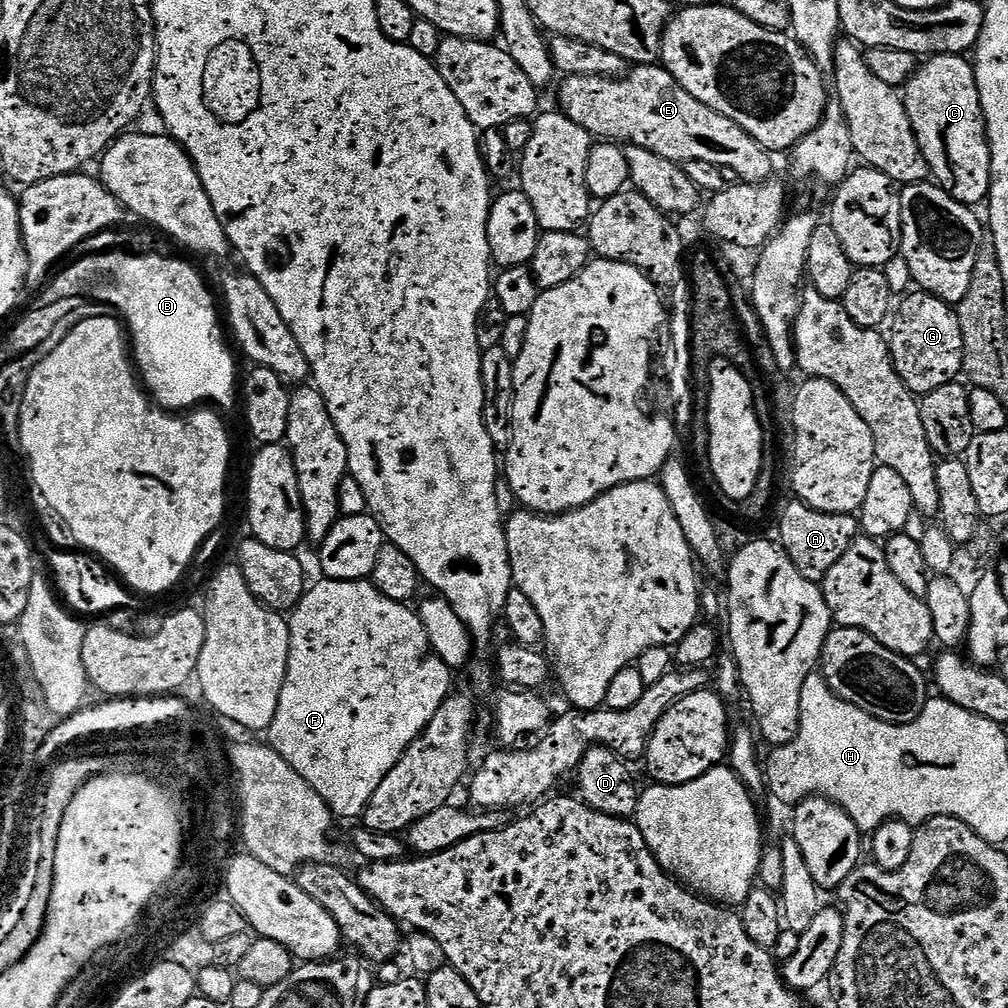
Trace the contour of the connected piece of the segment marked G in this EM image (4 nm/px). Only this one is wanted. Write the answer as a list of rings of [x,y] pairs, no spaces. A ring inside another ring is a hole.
[[[916,290],[913,296],[906,297],[901,304],[899,301],[895,316],[896,329],[893,330],[892,336],[890,335],[892,361],[896,373],[913,396],[928,396],[938,390],[938,386],[953,383],[965,371],[962,326],[953,305],[939,300],[937,296],[931,296],[928,292]]]

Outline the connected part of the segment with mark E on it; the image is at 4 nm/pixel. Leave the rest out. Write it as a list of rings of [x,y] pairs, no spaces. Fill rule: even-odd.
[[[641,64],[623,78],[564,76],[559,84],[559,111],[578,122],[593,138],[627,142],[667,160],[675,160],[681,166],[691,160],[717,164],[749,184],[761,183],[773,175],[773,157],[768,149],[754,142],[738,122],[730,122],[730,118],[698,102],[698,98],[691,96],[663,66]]]

